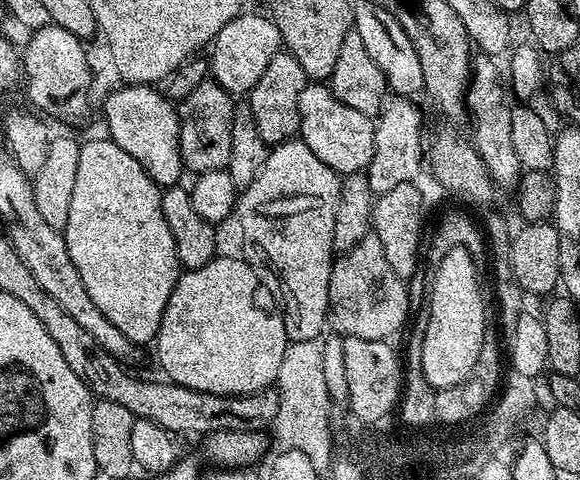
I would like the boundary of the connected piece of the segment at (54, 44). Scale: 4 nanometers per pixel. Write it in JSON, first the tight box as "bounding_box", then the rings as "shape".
{"bounding_box":[20,24,90,122],"shape":[[[53,24],[40,27],[39,30],[33,31],[33,33],[31,33],[28,38],[30,39],[28,39],[26,42],[26,50],[24,46],[24,49],[21,51],[20,54],[20,70],[21,73],[24,75],[24,82],[26,78],[26,94],[28,97],[30,97],[31,104],[35,106],[35,108],[33,107],[33,109],[35,111],[43,110],[43,112],[38,112],[41,112],[43,115],[51,114],[52,117],[59,118],[59,120],[62,122],[80,121],[81,118],[84,117],[86,114],[86,105],[88,105],[90,102],[90,62],[88,59],[86,59],[85,48],[82,47],[85,46],[83,39],[72,36],[72,32],[64,32],[64,28],[60,28],[59,26]]]}

